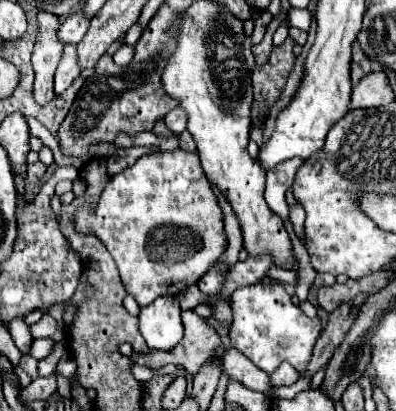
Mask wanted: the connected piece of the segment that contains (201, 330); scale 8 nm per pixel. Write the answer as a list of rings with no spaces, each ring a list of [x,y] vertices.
[[[183,312],[185,336],[171,350],[151,350],[149,354],[131,354],[131,360],[147,368],[163,368],[167,364],[180,365],[190,374],[195,375],[203,363],[212,357],[221,346],[219,334],[205,324],[195,312]]]

